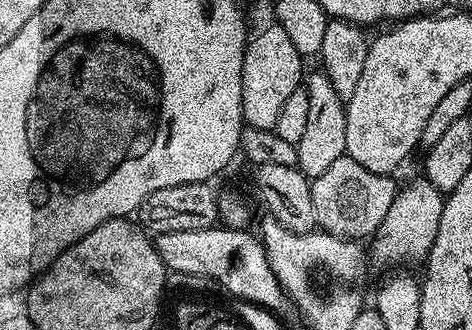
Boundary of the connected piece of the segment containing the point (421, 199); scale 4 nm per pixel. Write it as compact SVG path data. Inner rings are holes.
M425 179L405 185L398 191L388 209L388 214L371 242L371 256L388 265L396 262L421 262L429 254L431 245L439 232L440 216L443 213L445 196Z

